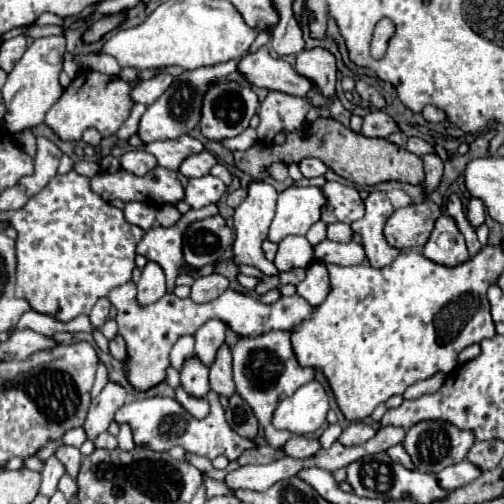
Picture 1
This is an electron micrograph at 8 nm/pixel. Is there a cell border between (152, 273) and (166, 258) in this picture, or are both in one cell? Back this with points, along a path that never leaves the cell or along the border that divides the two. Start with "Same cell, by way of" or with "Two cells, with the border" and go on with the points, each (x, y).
Two cells, with the border (149, 260), (155, 261), (164, 270), (166, 277), (167, 293)

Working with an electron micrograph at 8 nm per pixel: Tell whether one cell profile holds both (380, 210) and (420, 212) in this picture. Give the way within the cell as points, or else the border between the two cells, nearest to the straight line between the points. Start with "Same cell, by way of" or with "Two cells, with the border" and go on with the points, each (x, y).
Two cells, with the border (395, 210), (391, 214), (391, 217), (386, 221), (386, 224), (383, 228), (383, 232), (386, 241), (392, 247), (401, 250)

